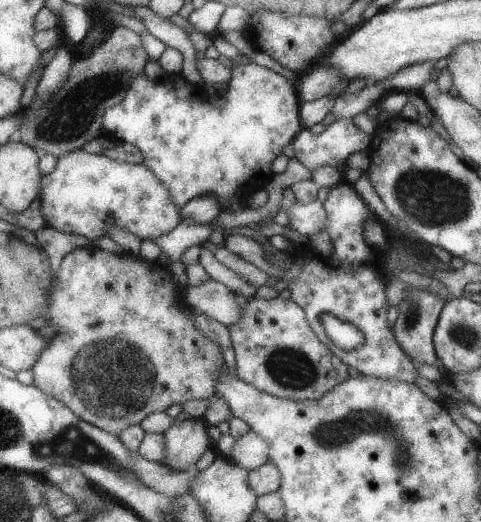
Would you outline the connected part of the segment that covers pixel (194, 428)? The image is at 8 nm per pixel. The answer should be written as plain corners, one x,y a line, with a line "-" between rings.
203,419
175,420
162,434
166,457
160,462
180,471
194,466
198,458
213,446
206,425

